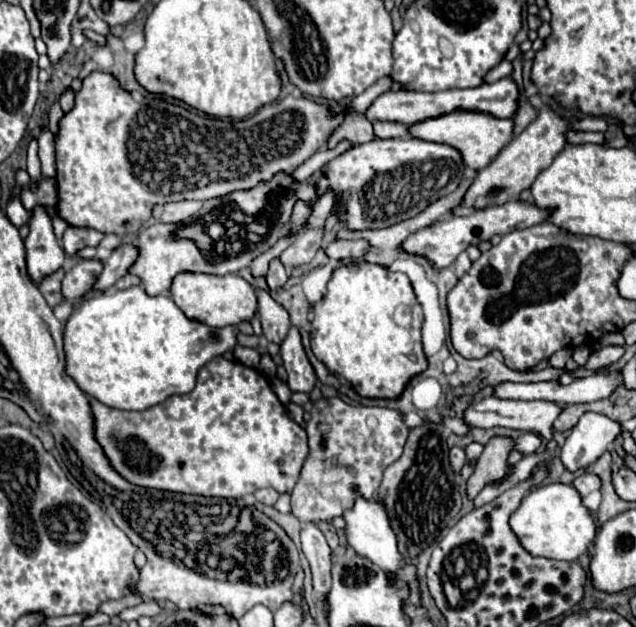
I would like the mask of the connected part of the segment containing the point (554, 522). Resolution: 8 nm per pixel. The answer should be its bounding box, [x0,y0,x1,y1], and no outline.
[511,483,597,561]

